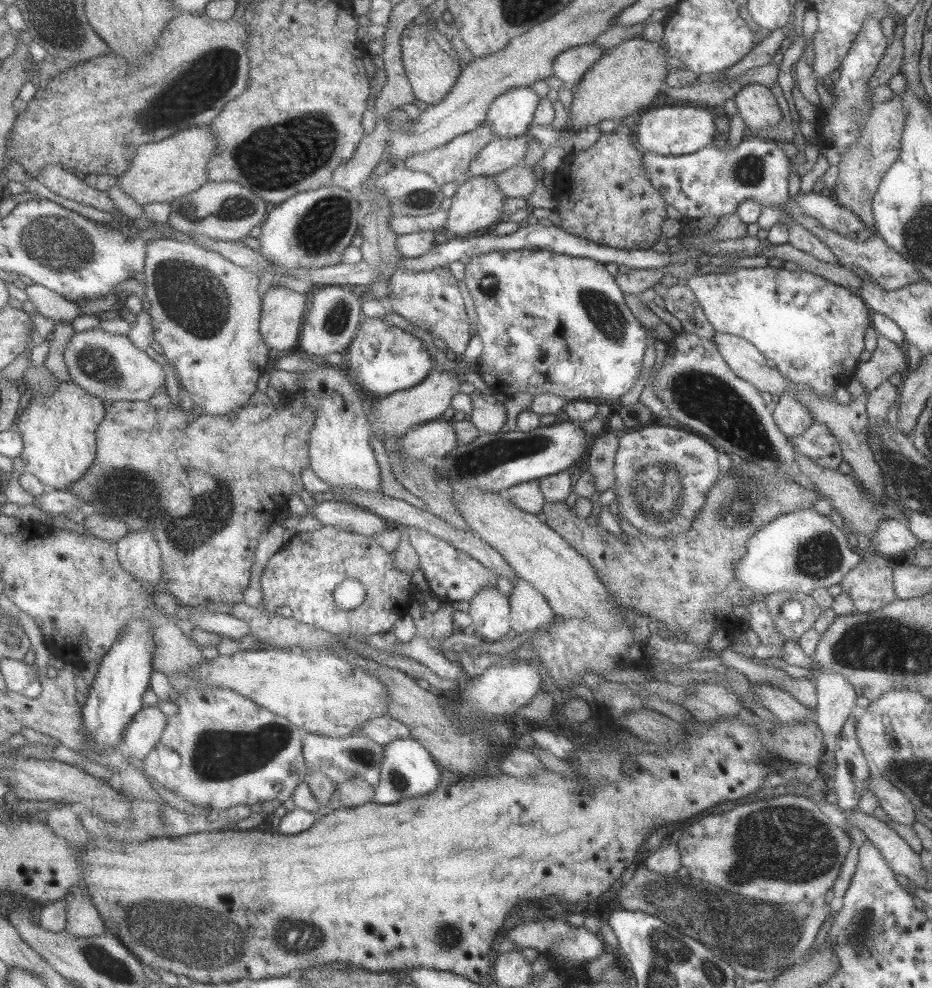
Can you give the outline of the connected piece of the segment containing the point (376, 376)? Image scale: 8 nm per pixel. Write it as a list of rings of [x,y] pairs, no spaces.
[[[364,316],[359,332],[342,357],[343,367],[358,386],[368,388],[378,398],[407,390],[425,380],[433,366],[423,342],[414,335],[388,324],[381,317]]]

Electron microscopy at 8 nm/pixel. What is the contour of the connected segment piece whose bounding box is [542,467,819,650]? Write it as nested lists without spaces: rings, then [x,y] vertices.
[[[731,467],[725,471],[711,485],[711,490],[705,494],[703,508],[695,514],[695,520],[691,520],[689,530],[671,538],[651,538],[643,532],[637,536],[629,536],[625,532],[612,534],[607,532],[593,516],[579,519],[573,508],[567,508],[564,502],[546,503],[542,513],[545,515],[545,525],[548,525],[561,539],[567,542],[573,550],[582,555],[591,569],[595,571],[595,577],[599,583],[603,583],[605,590],[612,596],[617,606],[624,611],[641,613],[647,616],[650,622],[661,622],[660,627],[677,633],[677,642],[689,642],[693,645],[710,648],[709,639],[714,629],[724,627],[731,621],[731,608],[733,606],[748,606],[761,598],[751,589],[735,582],[734,568],[739,559],[745,555],[746,541],[767,522],[771,522],[780,514],[787,514],[803,508],[812,508],[813,502],[819,500],[817,491],[809,491],[797,483],[767,483],[759,479],[751,469],[744,469],[745,473],[738,473]]]

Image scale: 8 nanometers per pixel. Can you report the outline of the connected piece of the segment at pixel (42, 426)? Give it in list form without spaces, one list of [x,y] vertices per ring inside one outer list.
[[[73,380],[62,382],[52,397],[35,395],[18,418],[18,430],[23,435],[21,456],[25,471],[38,477],[46,486],[63,490],[89,473],[98,457],[98,426],[106,417],[105,401]]]

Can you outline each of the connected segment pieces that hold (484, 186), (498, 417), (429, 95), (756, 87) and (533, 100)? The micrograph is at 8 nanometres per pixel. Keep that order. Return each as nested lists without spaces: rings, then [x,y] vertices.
[[[474,176],[463,180],[455,189],[451,197],[452,203],[447,210],[447,220],[443,228],[456,237],[465,237],[476,234],[478,230],[489,227],[490,224],[496,224],[497,221],[504,218],[501,206],[505,197],[494,183],[494,178],[490,176]]]
[[[475,389],[468,394],[471,401],[469,422],[480,432],[495,434],[504,430],[505,407],[496,395],[487,395]]]
[[[410,23],[401,38],[402,56],[406,68],[407,82],[415,99],[427,103],[437,104],[443,101],[453,89],[461,73],[461,67],[454,58],[447,55],[437,43],[434,42],[431,31],[426,25],[416,26]]]
[[[749,84],[734,98],[737,111],[749,128],[772,128],[781,122],[779,106],[769,88],[761,84]]]
[[[528,86],[511,88],[495,98],[489,105],[485,120],[494,137],[511,138],[525,134],[539,100],[539,96]]]

